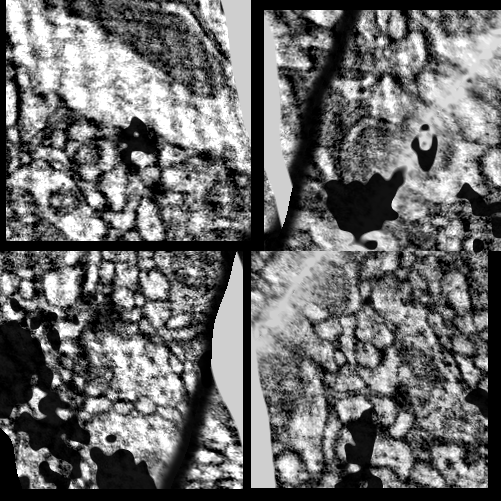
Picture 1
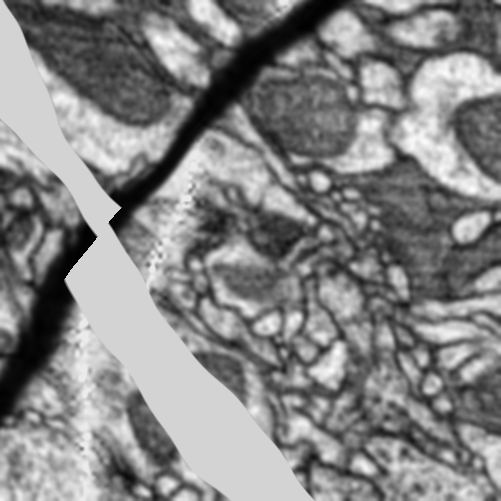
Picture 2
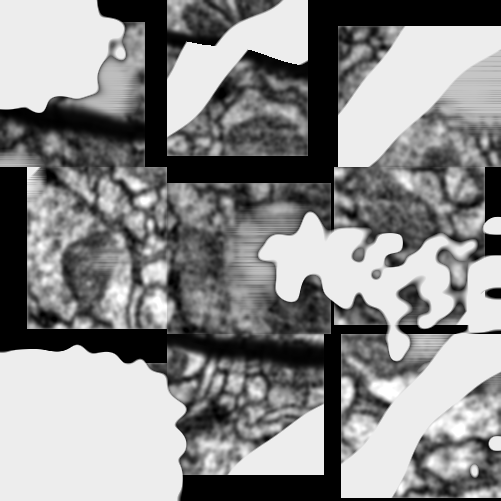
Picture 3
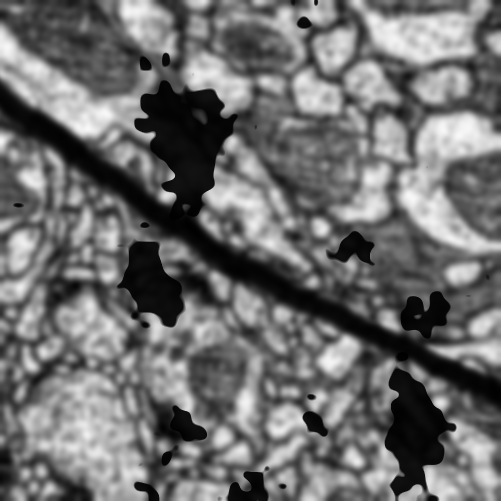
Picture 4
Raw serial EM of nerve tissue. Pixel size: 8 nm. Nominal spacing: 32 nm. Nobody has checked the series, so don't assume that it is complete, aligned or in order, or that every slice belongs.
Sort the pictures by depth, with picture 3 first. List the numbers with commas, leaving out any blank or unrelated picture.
3, 1, 2, 4

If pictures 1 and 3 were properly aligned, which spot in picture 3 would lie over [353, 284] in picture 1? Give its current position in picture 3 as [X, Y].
[302, 147]

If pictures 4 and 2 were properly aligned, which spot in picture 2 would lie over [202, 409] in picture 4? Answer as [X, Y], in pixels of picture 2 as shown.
[147, 454]

